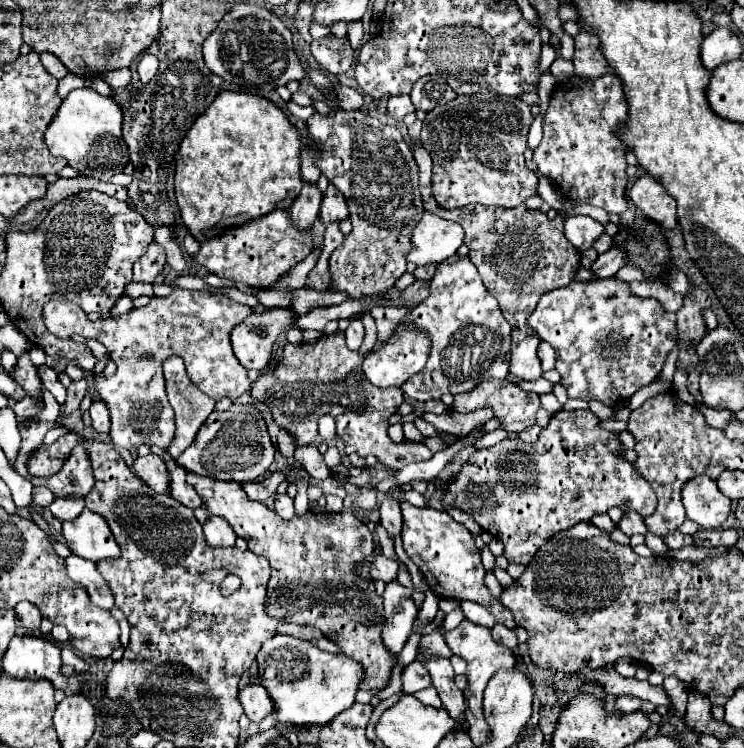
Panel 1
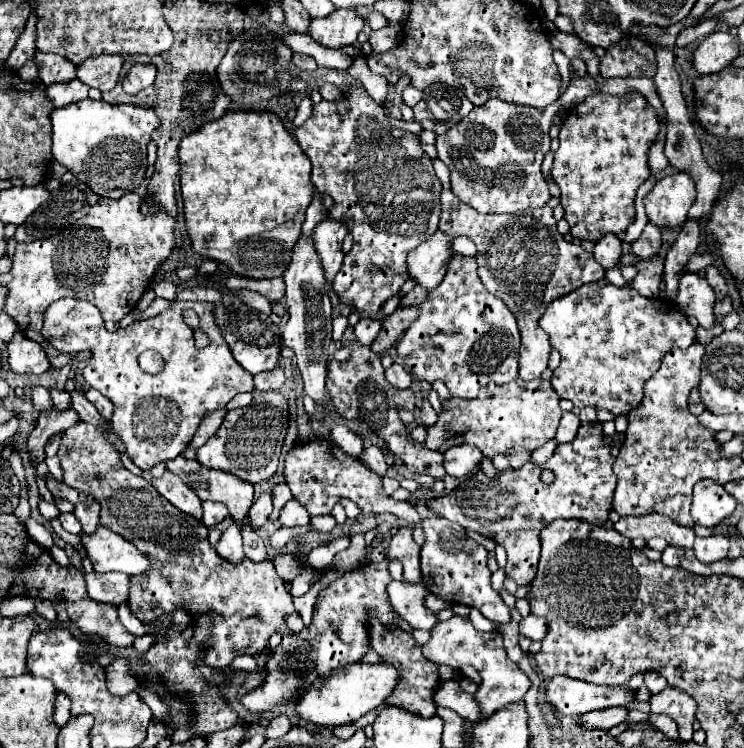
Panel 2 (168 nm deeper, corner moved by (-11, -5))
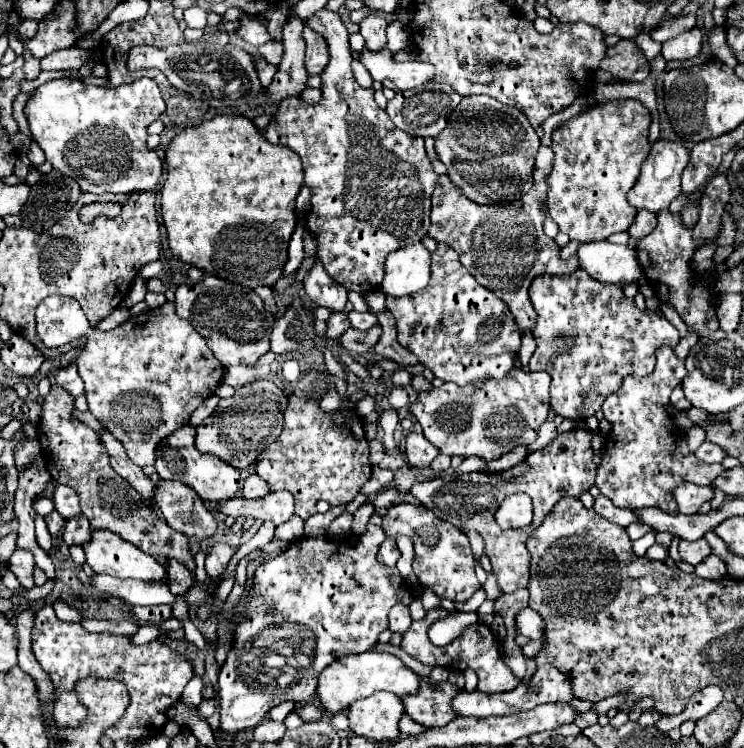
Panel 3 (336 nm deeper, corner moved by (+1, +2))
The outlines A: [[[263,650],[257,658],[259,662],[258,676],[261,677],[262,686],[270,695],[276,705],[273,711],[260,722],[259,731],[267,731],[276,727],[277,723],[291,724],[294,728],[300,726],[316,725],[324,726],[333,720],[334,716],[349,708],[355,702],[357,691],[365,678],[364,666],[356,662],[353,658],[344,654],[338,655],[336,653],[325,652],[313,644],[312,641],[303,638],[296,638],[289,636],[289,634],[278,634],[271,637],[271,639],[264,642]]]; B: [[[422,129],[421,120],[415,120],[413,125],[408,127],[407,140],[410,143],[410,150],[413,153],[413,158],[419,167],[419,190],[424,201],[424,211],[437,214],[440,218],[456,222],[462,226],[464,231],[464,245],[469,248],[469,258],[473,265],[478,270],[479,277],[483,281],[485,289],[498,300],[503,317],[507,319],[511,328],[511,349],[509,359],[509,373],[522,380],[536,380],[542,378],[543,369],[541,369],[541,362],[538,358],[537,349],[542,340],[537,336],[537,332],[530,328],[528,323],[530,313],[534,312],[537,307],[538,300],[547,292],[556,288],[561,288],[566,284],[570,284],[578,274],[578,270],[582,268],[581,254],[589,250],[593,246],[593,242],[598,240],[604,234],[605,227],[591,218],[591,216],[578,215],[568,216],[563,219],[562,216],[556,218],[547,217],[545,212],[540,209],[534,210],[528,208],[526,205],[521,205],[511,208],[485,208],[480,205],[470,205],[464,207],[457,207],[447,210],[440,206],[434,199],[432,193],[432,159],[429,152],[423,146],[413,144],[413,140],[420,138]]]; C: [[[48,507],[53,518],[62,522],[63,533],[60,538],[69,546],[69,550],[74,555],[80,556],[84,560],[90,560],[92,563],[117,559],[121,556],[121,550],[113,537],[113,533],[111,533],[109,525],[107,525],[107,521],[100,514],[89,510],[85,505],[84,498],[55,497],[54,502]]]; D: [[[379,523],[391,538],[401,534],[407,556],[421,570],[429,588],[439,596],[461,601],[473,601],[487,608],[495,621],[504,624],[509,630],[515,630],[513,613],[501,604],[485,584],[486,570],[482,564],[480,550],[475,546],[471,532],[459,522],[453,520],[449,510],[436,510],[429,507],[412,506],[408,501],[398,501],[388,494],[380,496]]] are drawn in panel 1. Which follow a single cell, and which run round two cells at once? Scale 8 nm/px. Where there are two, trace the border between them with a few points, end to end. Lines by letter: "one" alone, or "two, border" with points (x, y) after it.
A: one
B: two, border (565, 219), (563, 222), (563, 233), (568, 241), (580, 252)
C: two, border (85, 506), (73, 519), (62, 522)
D: two, border (400, 501), (399, 507), (402, 517), (400, 533)

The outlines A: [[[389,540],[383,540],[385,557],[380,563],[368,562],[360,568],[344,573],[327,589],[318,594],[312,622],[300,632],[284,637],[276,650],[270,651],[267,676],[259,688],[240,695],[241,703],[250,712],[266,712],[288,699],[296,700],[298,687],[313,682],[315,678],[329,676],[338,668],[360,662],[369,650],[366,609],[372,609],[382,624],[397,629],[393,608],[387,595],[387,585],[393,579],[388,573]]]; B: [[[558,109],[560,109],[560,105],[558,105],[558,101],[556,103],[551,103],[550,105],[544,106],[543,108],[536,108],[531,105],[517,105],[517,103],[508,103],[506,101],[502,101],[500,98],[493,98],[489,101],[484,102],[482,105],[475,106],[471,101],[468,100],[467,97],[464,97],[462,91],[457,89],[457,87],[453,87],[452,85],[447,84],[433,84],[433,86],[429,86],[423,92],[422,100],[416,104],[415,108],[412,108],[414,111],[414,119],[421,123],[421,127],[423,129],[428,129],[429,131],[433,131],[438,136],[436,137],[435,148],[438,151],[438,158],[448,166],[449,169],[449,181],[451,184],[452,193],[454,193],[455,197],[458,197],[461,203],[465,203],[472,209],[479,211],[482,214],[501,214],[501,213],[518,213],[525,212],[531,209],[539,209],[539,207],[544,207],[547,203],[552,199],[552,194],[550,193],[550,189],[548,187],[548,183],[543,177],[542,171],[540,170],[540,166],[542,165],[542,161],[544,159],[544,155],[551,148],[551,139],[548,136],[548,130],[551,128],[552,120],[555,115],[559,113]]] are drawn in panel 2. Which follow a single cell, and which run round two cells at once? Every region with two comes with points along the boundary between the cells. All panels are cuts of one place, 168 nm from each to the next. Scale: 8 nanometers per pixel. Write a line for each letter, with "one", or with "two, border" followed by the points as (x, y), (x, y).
A: one
B: two, border (475, 106), (457, 123), (438, 135)

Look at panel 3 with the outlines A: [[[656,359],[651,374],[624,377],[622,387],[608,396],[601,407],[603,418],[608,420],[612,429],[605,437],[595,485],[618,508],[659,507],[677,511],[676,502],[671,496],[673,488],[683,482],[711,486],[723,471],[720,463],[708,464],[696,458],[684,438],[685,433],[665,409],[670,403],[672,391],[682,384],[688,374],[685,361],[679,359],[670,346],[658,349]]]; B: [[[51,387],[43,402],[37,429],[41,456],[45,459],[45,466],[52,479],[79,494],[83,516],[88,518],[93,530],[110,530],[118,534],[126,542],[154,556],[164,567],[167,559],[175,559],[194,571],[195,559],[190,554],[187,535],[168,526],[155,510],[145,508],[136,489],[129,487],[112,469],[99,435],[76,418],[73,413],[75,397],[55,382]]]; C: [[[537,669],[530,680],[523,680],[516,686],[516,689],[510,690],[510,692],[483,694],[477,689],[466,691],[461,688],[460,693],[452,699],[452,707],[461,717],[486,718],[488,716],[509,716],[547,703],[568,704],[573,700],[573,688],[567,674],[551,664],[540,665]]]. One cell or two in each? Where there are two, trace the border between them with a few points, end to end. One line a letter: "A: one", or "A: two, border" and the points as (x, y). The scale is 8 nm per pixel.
A: one
B: one
C: one

